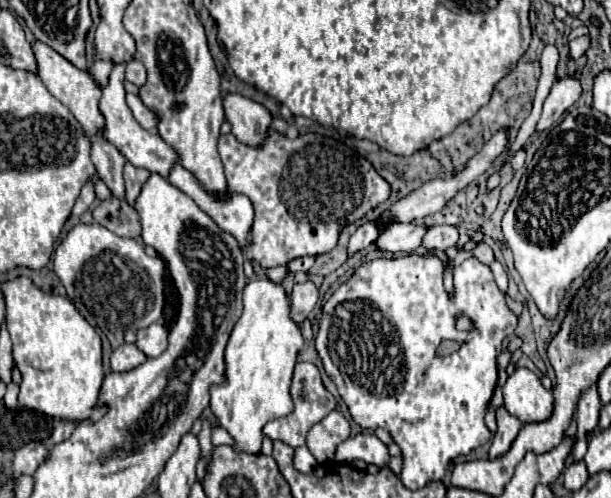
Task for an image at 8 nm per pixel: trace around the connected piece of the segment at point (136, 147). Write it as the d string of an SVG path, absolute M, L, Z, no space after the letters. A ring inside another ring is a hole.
M120 62L114 66L112 74L110 74L110 82L108 86L102 90L102 100L100 100L100 112L104 116L104 128L102 128L102 136L104 140L108 140L110 144L114 144L120 154L130 160L134 166L138 168L146 168L150 172L158 172L162 176L168 176L172 164L178 160L178 154L174 148L170 148L166 142L162 142L162 138L156 132L148 132L144 130L132 116L124 96L124 72L126 72L126 62Z

